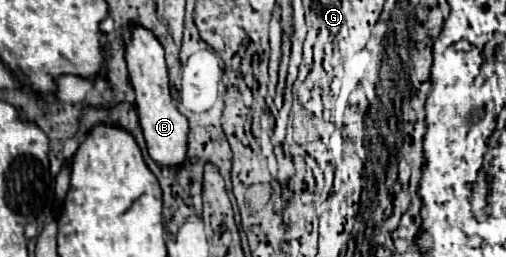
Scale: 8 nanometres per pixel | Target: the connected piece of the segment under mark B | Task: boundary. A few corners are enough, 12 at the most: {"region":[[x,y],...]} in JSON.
{"region":[[132,25],[130,83],[150,157],[186,159],[188,121],[172,105],[164,47]]}

